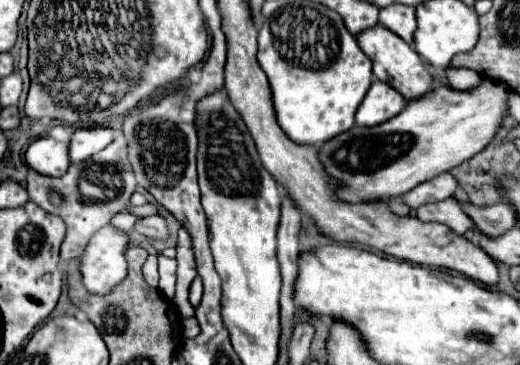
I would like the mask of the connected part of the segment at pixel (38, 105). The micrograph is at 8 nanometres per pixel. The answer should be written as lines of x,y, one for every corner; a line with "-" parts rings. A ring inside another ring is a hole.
31,81
25,103
25,115
29,119
41,119
41,117
57,119
57,109
53,109
53,101
49,101
49,93
45,93
45,89
37,85
37,81

